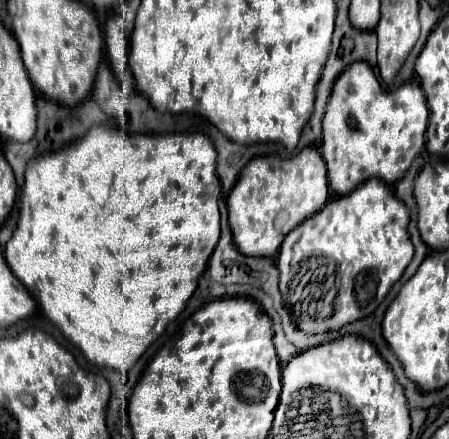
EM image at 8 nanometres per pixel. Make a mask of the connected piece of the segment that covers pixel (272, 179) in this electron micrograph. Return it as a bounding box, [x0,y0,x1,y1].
[227,148,327,256]

